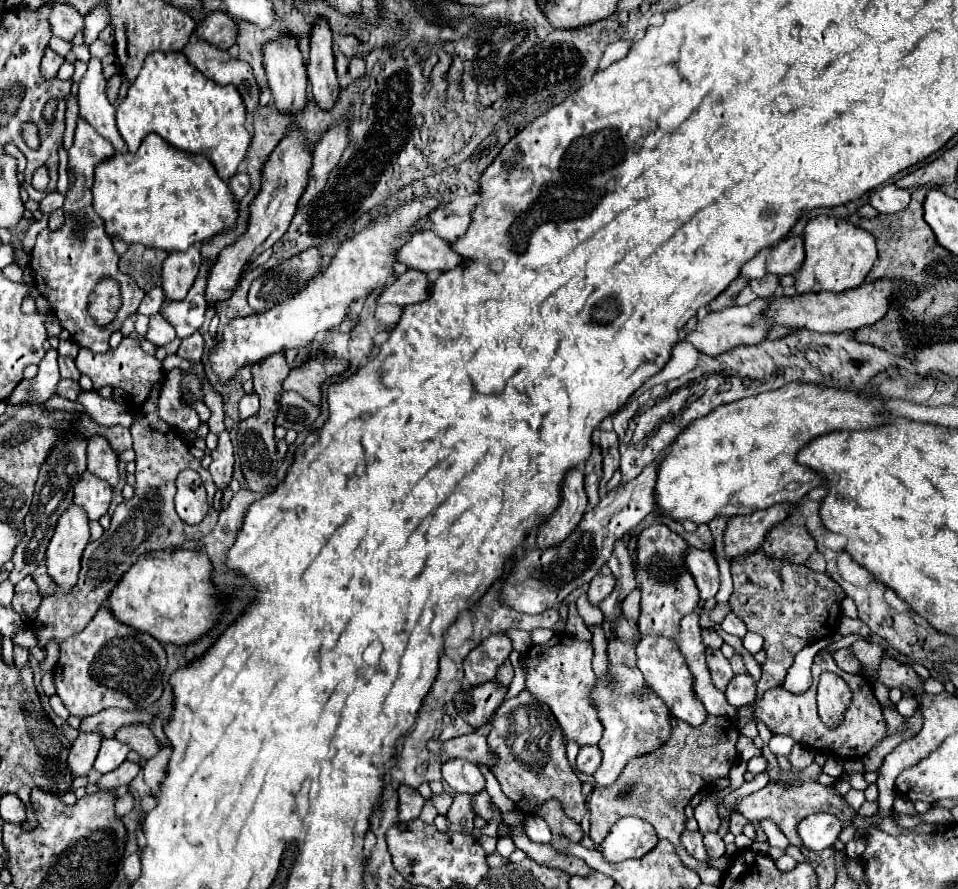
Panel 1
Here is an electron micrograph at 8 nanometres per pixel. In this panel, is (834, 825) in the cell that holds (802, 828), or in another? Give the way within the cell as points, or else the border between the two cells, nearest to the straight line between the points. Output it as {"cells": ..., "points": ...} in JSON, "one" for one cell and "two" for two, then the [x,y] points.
{"cells":"one","points":[[829,833]]}

